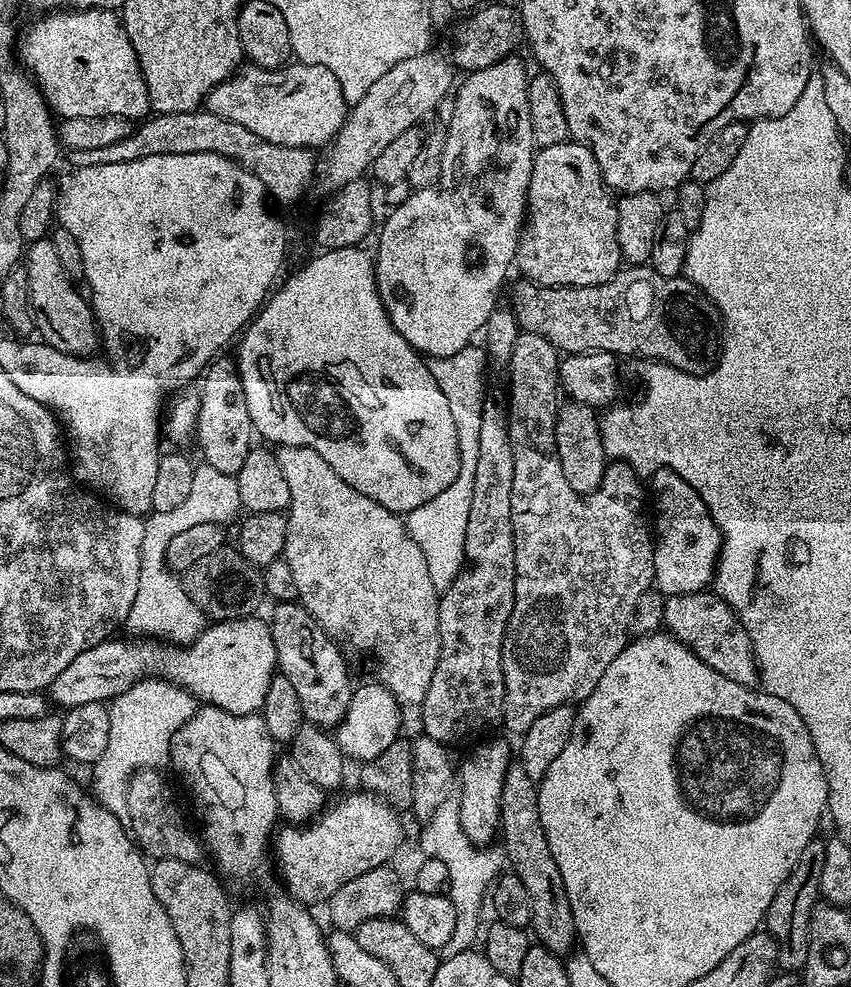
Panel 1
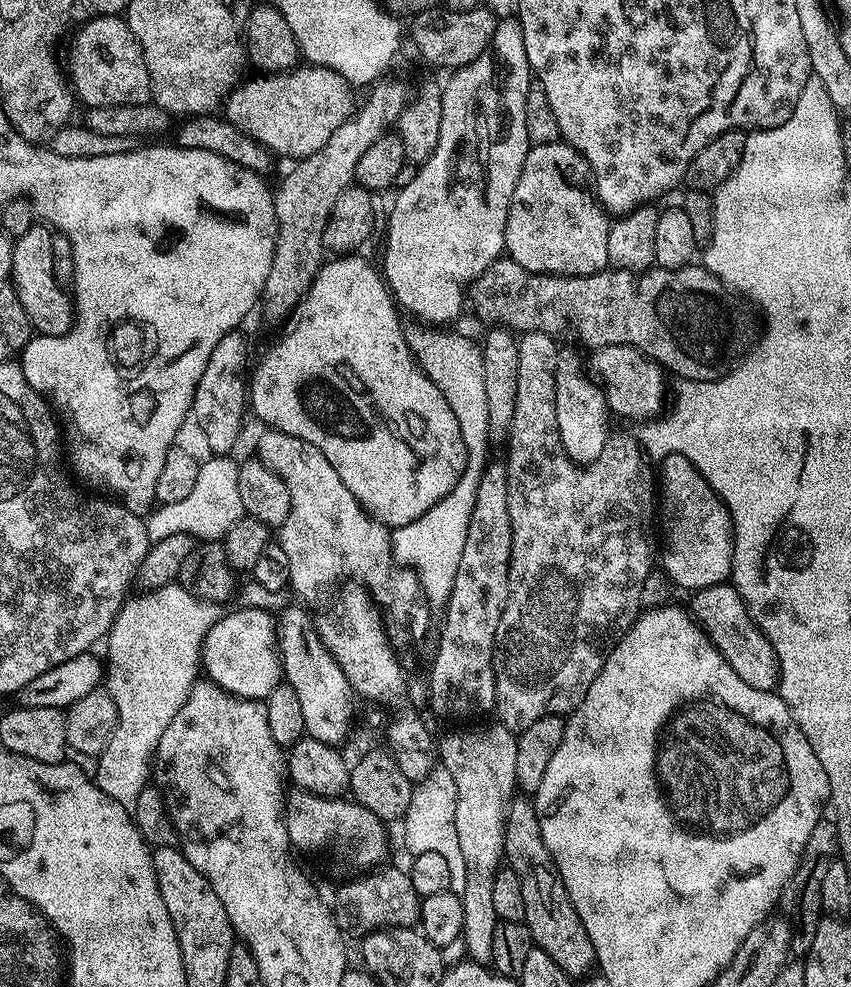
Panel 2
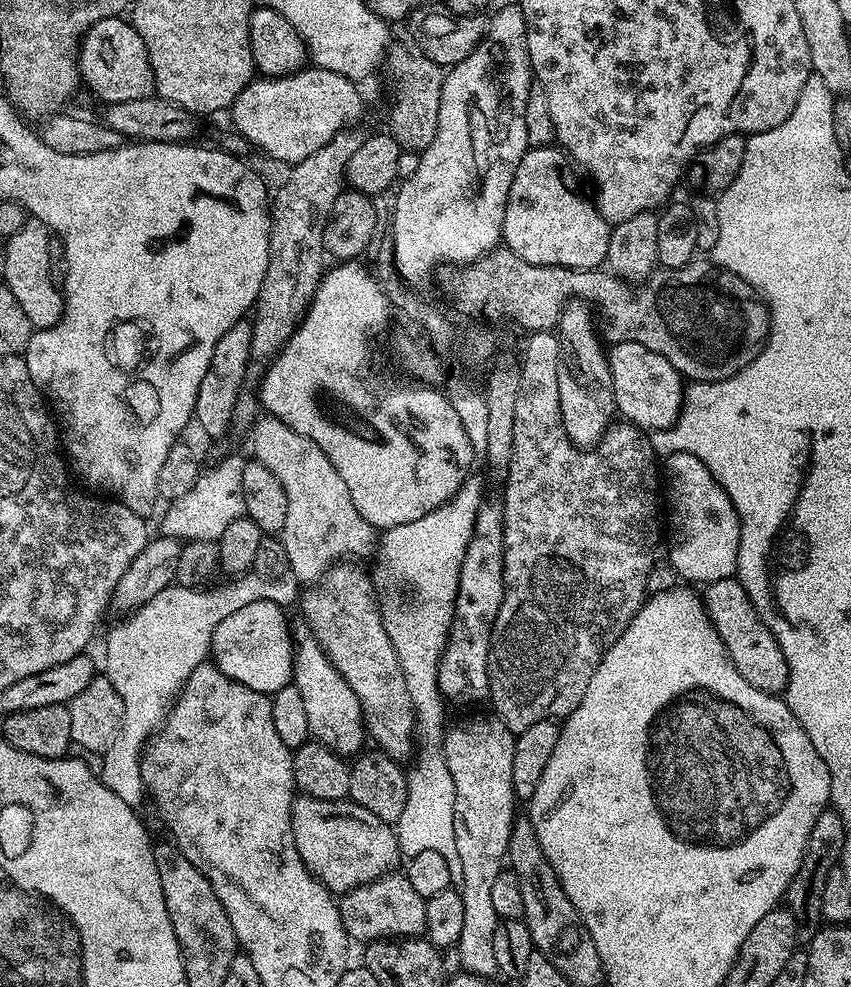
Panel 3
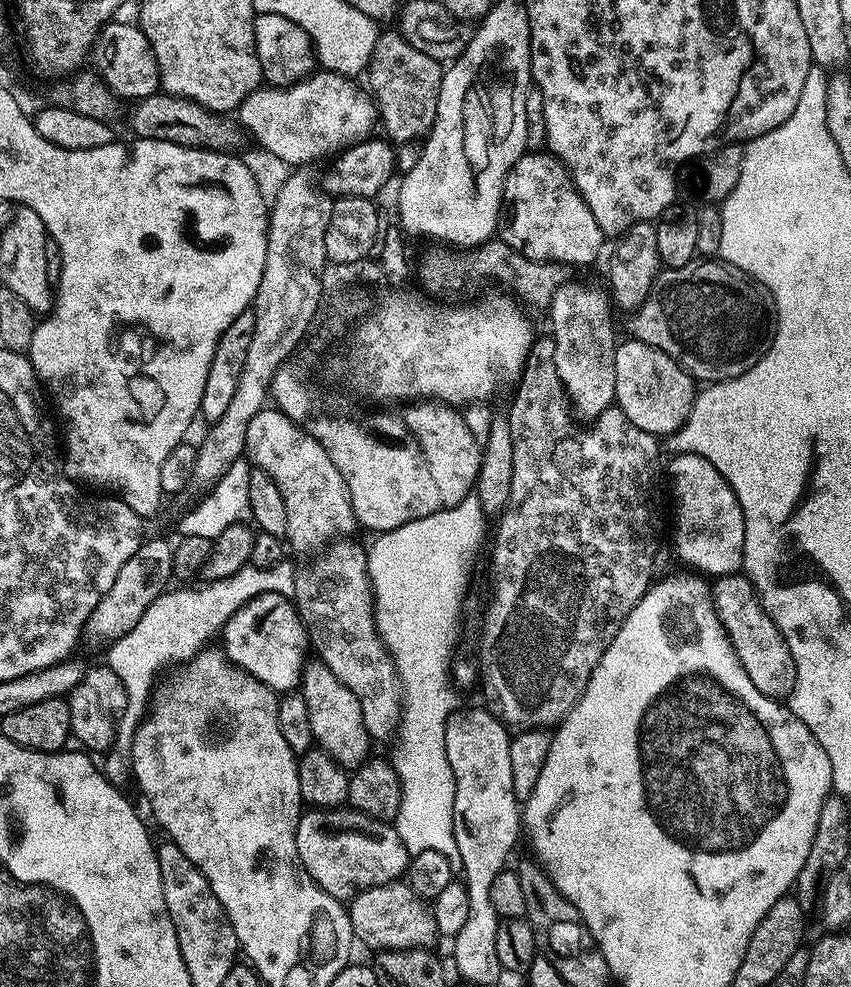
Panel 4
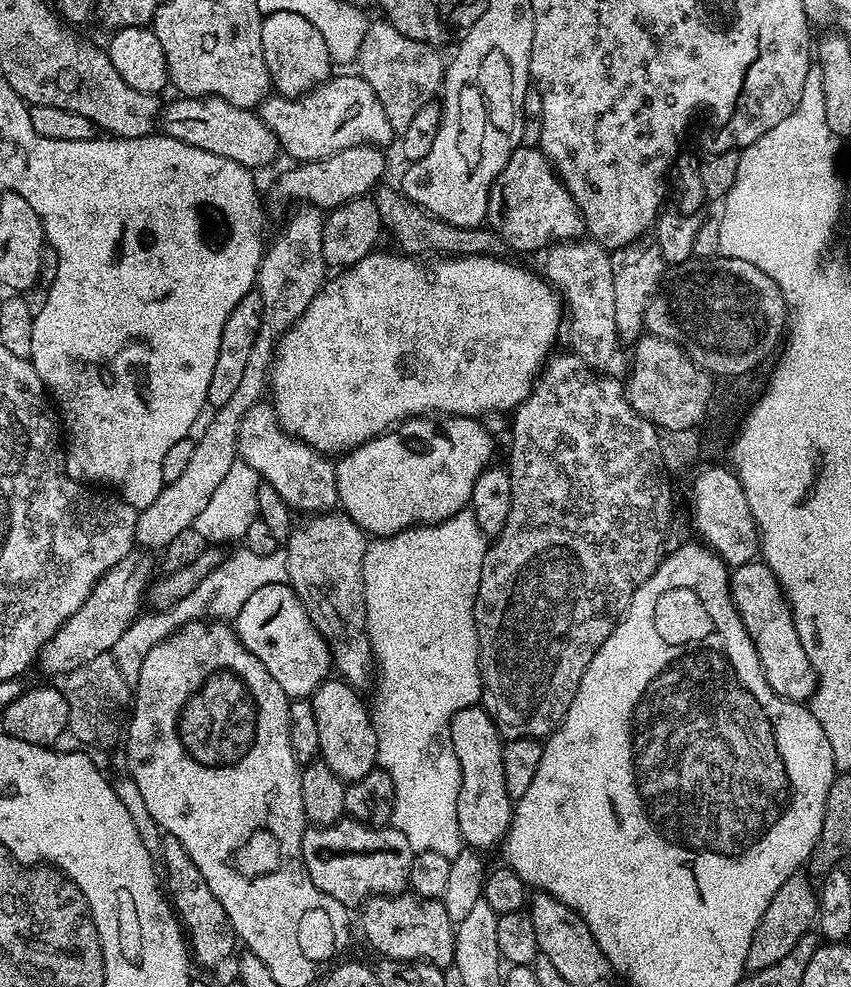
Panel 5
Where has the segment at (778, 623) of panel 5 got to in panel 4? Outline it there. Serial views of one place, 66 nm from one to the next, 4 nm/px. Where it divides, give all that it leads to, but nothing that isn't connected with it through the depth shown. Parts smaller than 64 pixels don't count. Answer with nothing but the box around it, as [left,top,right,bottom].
[711,572,796,701]

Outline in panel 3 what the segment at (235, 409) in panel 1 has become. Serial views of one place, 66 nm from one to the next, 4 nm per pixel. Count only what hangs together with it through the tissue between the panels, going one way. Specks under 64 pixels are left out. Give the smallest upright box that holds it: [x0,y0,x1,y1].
[194,319,252,436]

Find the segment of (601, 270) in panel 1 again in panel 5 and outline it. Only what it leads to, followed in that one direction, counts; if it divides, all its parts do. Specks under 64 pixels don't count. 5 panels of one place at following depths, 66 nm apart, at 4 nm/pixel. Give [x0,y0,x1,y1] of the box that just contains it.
[486,146,585,253]

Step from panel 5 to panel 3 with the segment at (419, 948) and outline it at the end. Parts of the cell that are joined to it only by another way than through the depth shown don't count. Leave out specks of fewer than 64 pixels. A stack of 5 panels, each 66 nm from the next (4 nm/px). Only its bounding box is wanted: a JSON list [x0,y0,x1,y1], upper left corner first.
[338,874,427,942]

